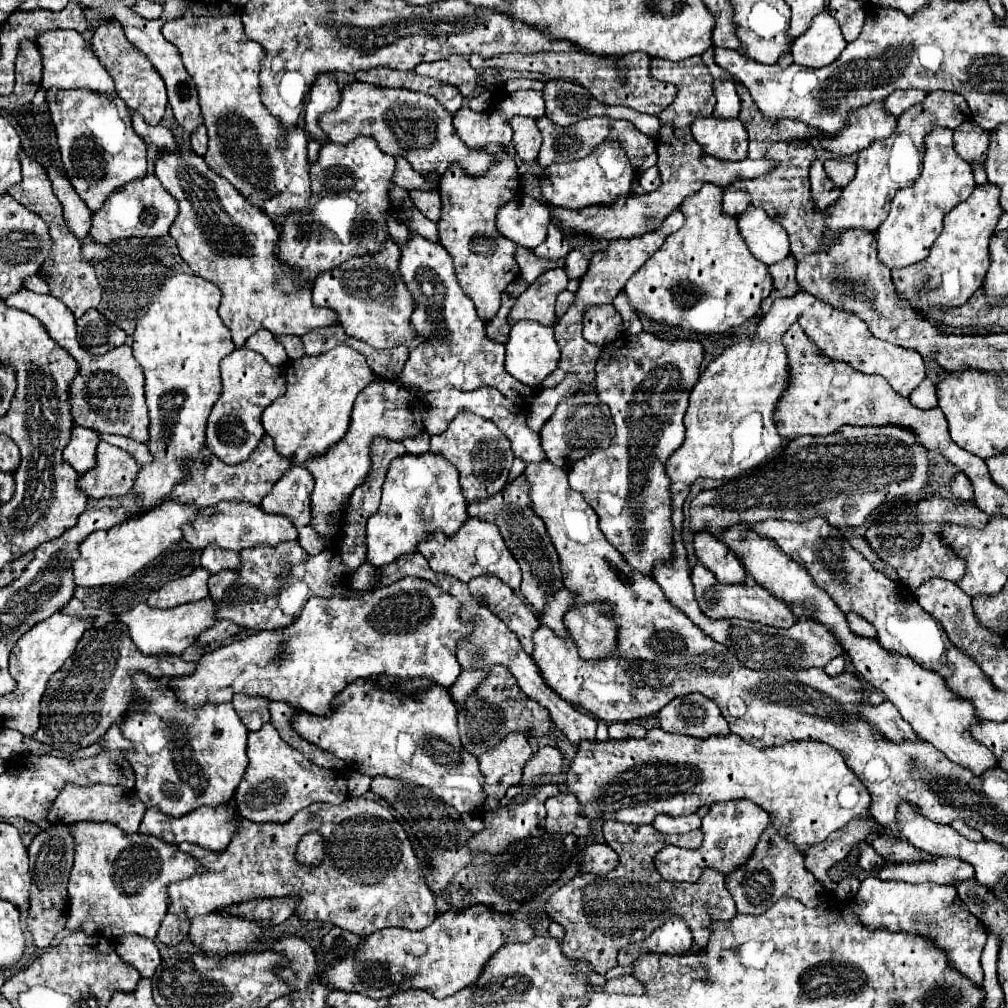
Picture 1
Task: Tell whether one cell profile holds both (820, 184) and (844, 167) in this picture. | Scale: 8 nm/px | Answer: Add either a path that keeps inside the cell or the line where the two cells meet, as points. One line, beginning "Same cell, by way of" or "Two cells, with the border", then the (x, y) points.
Two cells, with the border (824, 164), (824, 171), (826, 172), (826, 175), (829, 177), (829, 180), (832, 180), (834, 183), (838, 184), (842, 189)

